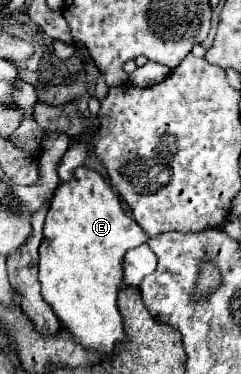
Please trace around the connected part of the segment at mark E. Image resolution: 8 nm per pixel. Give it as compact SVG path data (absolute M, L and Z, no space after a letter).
M87 166L77 168L73 180L61 182L51 198L51 208L43 226L43 240L39 246L39 282L43 286L43 298L51 304L59 322L75 336L85 348L95 348L99 354L111 354L125 340L123 320L117 308L117 294L123 282L123 256L127 250L147 242L147 234L139 224L123 212L119 194L105 178Z

